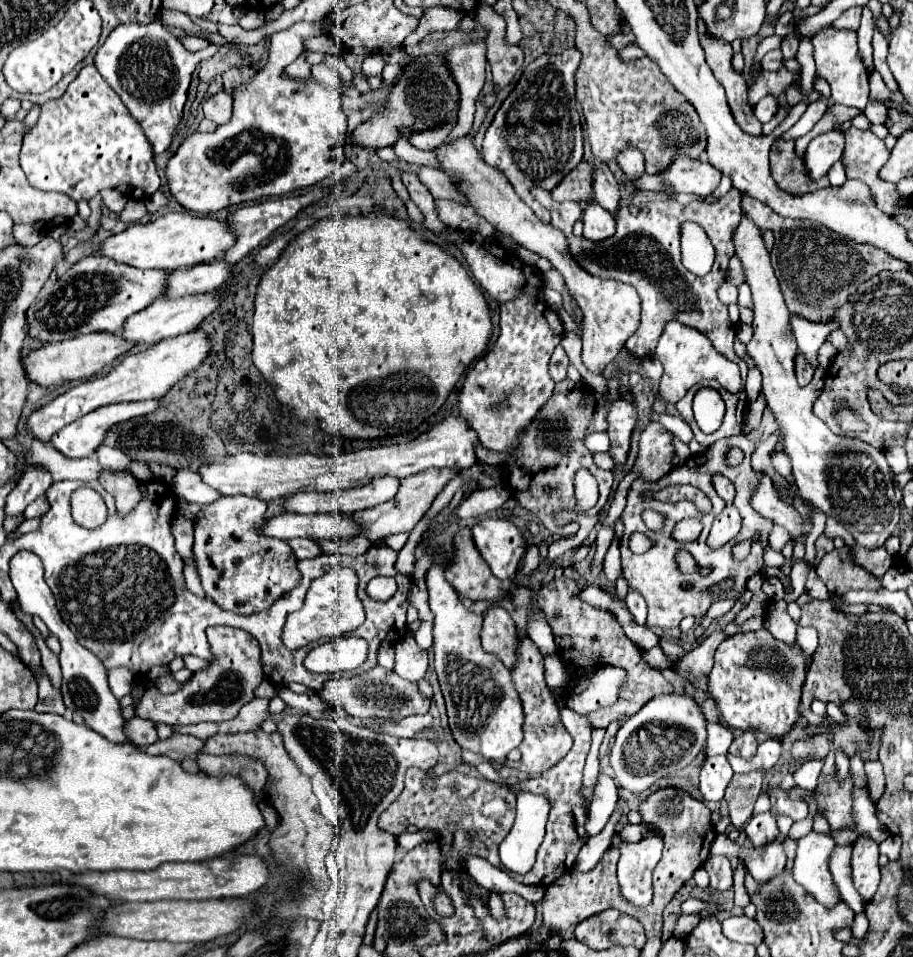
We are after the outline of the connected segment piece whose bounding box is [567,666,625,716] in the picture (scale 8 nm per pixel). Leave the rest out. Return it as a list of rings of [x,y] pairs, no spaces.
[[[603,666],[595,672],[595,676],[591,678],[591,684],[585,692],[581,692],[579,696],[569,696],[567,706],[583,716],[589,712],[595,712],[617,700],[619,686],[623,682],[625,682],[625,672],[621,668]]]

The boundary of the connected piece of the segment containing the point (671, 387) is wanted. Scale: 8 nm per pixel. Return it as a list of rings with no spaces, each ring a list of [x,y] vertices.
[[[669,322],[659,338],[657,350],[655,350],[655,358],[663,364],[665,372],[661,378],[661,386],[659,386],[659,396],[667,402],[679,402],[691,386],[703,382],[703,380],[717,380],[721,382],[729,392],[737,392],[741,386],[741,378],[739,378],[739,366],[731,360],[727,360],[725,356],[721,356],[719,352],[715,352],[715,348],[711,346],[711,342],[695,328],[683,326],[679,322]]]

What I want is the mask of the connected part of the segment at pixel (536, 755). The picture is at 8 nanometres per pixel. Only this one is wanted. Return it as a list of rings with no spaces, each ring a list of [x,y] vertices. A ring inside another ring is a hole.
[[[521,638],[519,640],[519,652],[517,652],[517,666],[511,670],[511,676],[513,676],[513,682],[515,682],[515,688],[521,696],[521,702],[523,702],[523,710],[525,710],[525,726],[523,726],[523,732],[525,732],[525,738],[519,746],[523,758],[519,762],[505,762],[505,766],[511,766],[511,768],[517,768],[521,772],[525,772],[527,776],[535,778],[539,774],[543,774],[545,770],[549,770],[555,762],[559,762],[569,750],[571,750],[571,744],[573,744],[573,738],[571,734],[563,728],[561,720],[559,720],[559,706],[555,704],[555,698],[551,696],[551,690],[549,686],[545,684],[545,674],[543,674],[543,656],[539,652],[539,648],[529,640],[529,638]]]

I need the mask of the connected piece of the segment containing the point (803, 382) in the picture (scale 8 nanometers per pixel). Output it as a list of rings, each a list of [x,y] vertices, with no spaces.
[[[801,352],[795,354],[795,376],[797,376],[799,386],[807,386],[813,378],[813,366],[805,360],[805,356]]]

